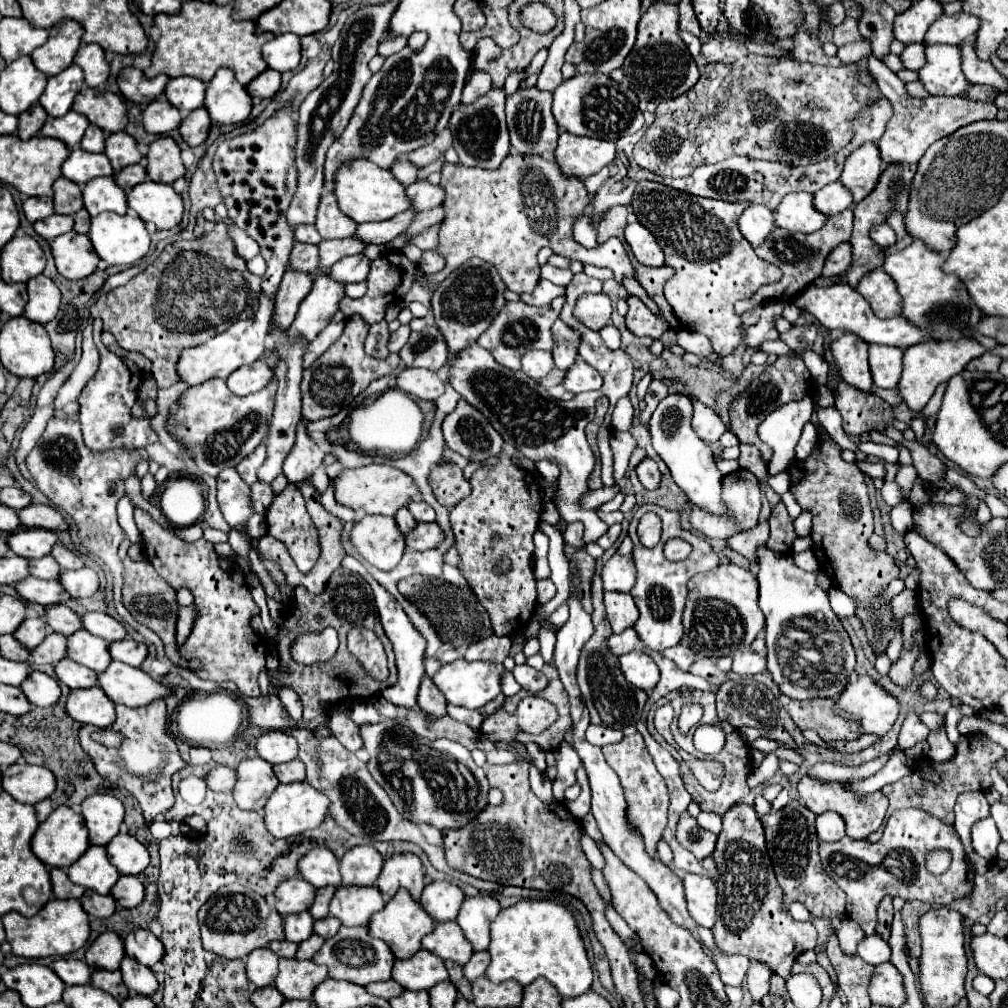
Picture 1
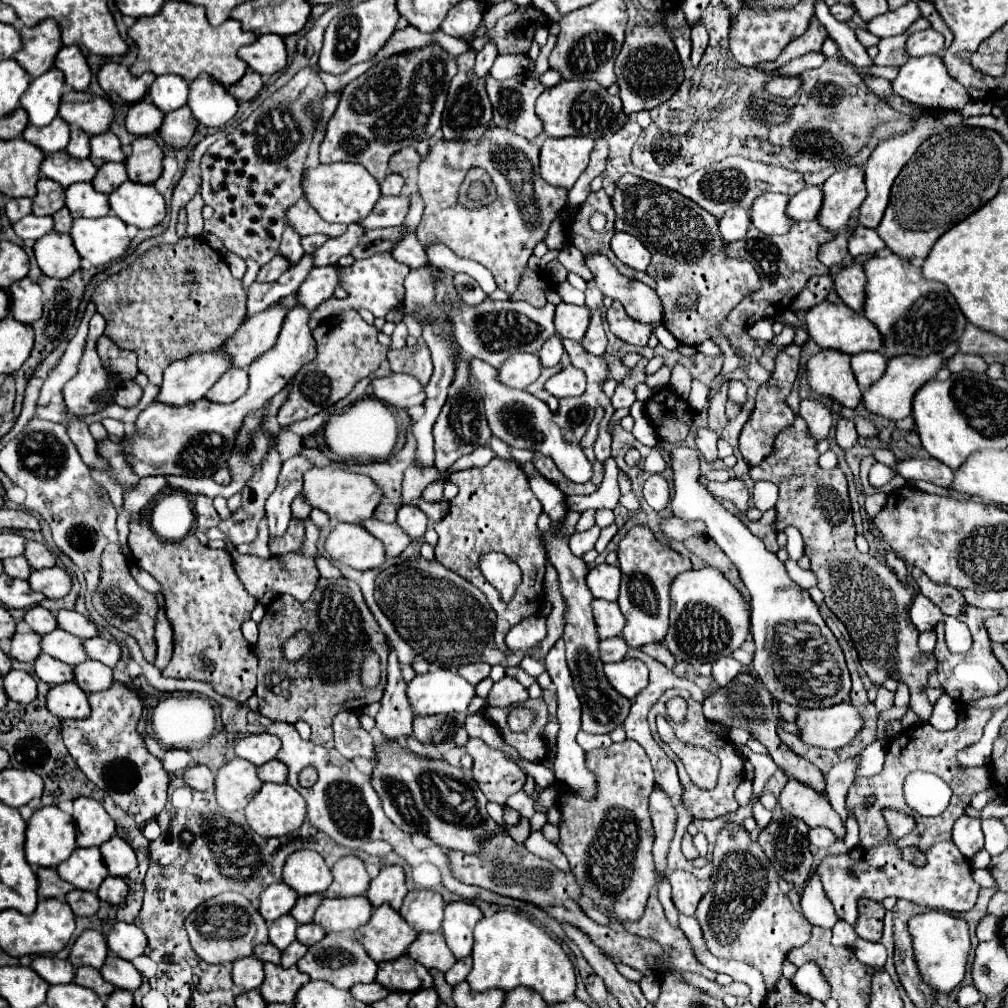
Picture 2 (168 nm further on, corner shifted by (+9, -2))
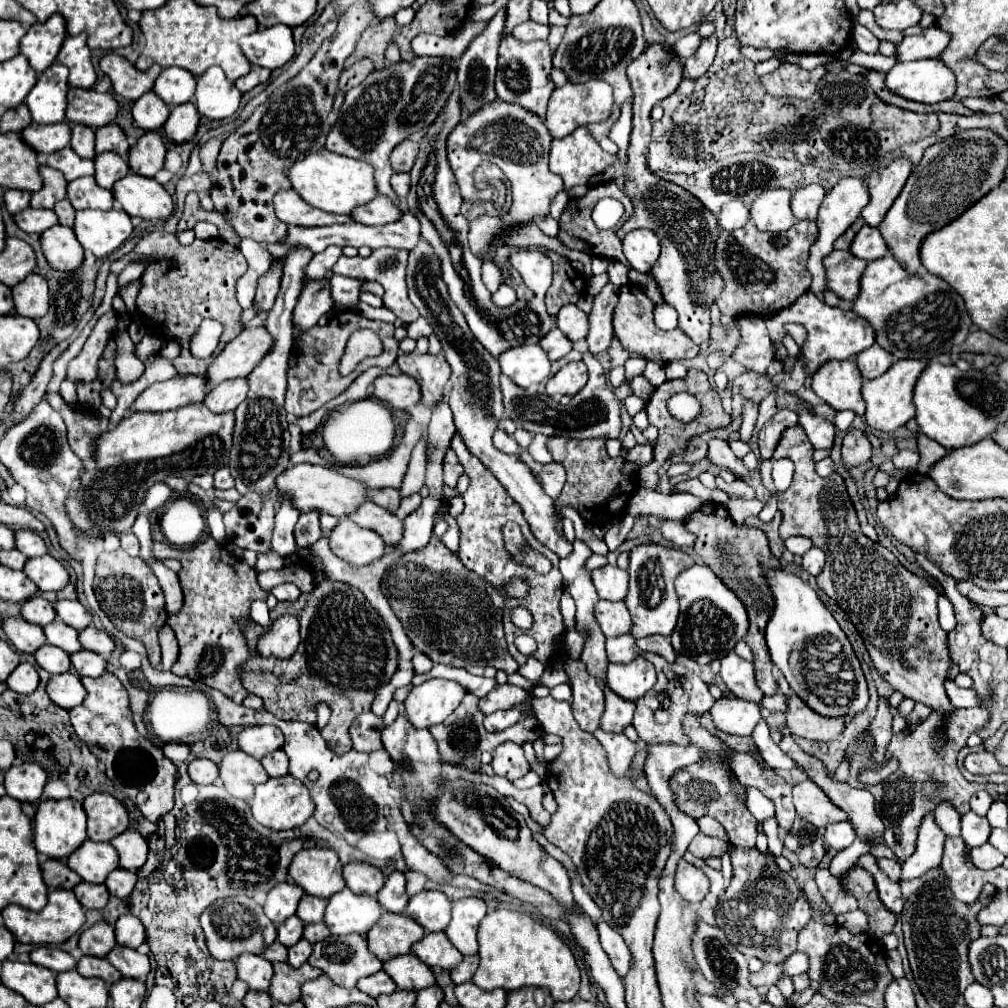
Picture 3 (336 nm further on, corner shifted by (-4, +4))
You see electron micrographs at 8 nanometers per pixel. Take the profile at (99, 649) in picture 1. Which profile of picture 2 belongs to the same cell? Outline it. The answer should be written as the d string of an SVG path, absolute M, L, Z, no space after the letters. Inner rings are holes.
M61 628L45 634L41 646L43 646L45 654L49 654L61 662L67 662L71 666L77 666L77 664L89 660L87 652L83 652L83 640L79 636L67 634Z

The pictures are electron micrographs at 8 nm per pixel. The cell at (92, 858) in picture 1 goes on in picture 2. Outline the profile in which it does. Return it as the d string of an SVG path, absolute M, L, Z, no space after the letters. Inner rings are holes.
M75 848L73 854L57 866L57 874L79 890L97 892L101 880L109 872L99 848Z

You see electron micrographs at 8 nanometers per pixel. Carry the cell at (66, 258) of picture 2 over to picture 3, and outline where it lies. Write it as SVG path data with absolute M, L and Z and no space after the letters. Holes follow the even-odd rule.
M56 224L44 230L44 234L40 236L40 246L54 270L76 270L76 266L82 264L84 250L76 242L74 230L70 226Z

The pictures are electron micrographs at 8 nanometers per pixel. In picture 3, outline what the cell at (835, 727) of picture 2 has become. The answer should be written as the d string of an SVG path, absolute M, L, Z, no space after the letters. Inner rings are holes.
M788 696L786 724L794 736L818 742L834 740L844 730L844 718L824 718L814 714L798 696Z

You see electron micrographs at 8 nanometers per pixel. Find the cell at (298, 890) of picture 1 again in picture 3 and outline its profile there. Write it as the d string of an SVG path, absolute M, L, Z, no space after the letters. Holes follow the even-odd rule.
M282 882L280 886L274 886L268 892L268 898L264 904L264 914L274 924L284 922L286 918L290 918L296 912L302 894L304 894L304 890L292 882Z

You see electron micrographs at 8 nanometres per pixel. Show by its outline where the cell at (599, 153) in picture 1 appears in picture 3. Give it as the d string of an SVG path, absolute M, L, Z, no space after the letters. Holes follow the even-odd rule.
M580 126L576 128L572 134L560 138L560 140L552 140L550 146L550 170L558 176L562 176L564 180L564 190L570 190L574 186L598 186L598 184L606 184L616 180L618 176L626 174L626 164L618 158L618 154L608 154L604 152L596 140L590 136L588 128Z

